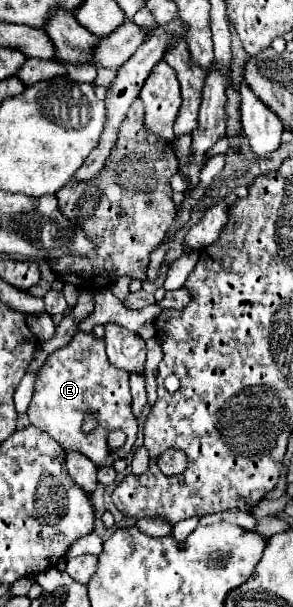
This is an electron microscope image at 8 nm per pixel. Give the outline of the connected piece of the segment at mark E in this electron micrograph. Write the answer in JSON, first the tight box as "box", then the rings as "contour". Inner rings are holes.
{"box":[28,330,138,466],"contour":[[[78,330],[74,338],[66,346],[52,352],[40,368],[34,396],[28,406],[30,424],[50,434],[64,448],[64,452],[78,450],[96,466],[112,466],[114,460],[126,458],[128,452],[132,452],[138,432],[138,420],[132,412],[128,380],[130,376],[124,370],[118,370],[108,362],[104,340]],[[86,414],[94,414],[94,418],[98,418],[98,426],[90,430],[90,434],[82,432]],[[114,430],[122,430],[126,434],[126,442],[118,450],[108,446],[108,434]]]}

